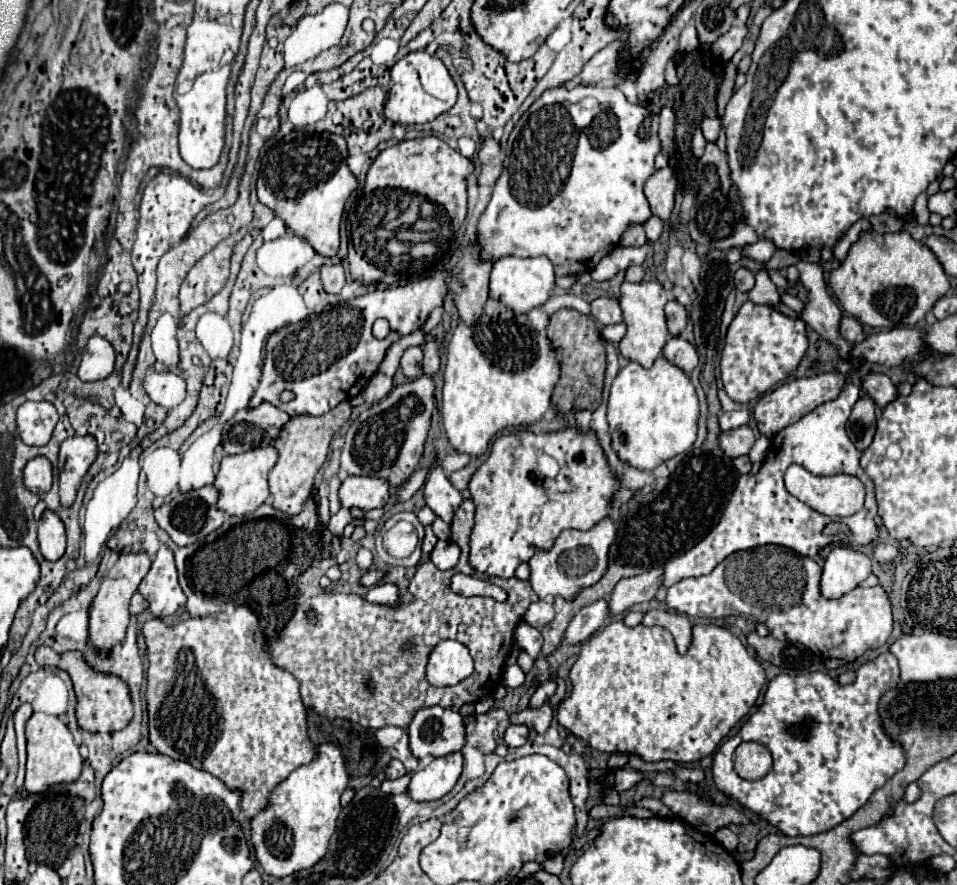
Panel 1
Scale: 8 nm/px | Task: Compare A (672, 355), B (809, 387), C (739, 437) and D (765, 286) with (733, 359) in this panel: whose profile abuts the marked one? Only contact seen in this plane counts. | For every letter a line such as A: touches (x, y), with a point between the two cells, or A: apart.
A: apart
B: touches (769, 390)
C: apart
D: touches (762, 304)

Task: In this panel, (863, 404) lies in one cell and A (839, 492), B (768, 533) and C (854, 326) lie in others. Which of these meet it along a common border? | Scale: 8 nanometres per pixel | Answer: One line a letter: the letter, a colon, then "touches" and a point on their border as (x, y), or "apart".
A: apart
B: touches (846, 424)
C: apart

